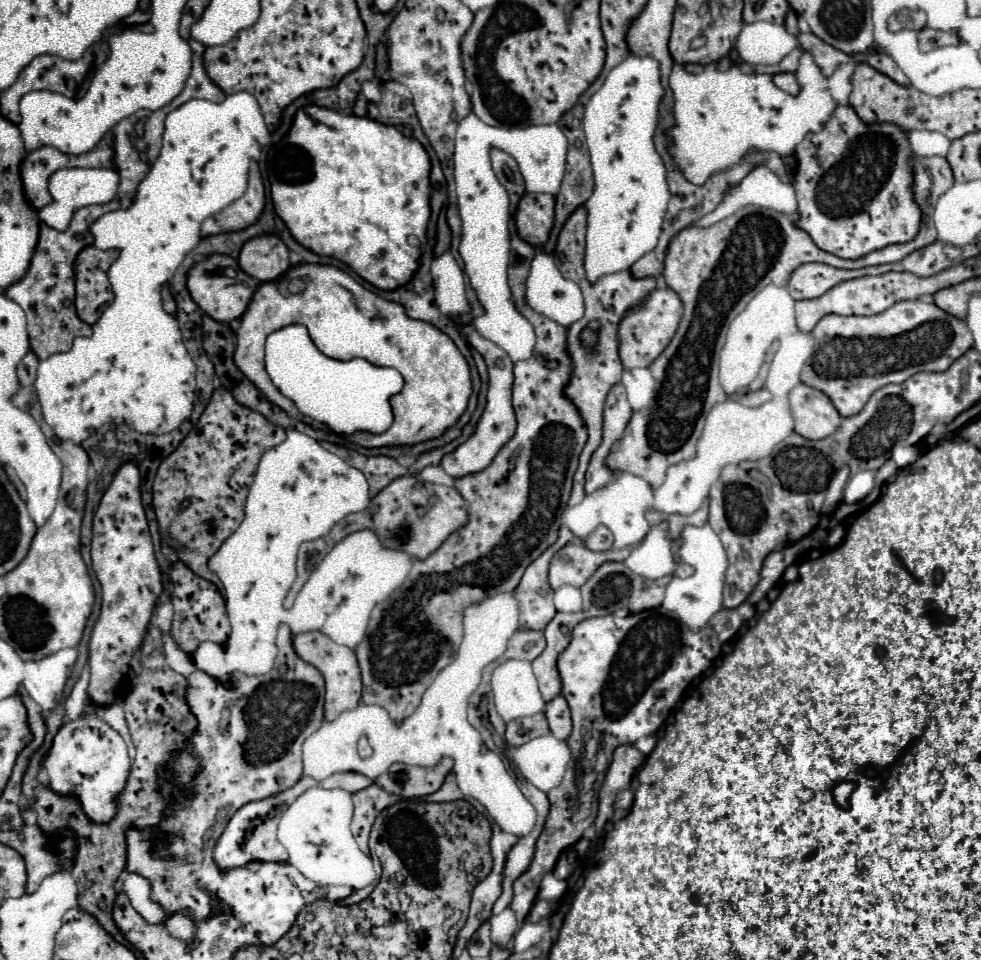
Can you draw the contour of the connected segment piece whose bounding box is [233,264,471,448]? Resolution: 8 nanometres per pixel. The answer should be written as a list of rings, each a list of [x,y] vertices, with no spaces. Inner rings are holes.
[[[327,264],[291,266],[285,276],[263,282],[241,316],[233,360],[267,400],[271,400],[271,392],[279,390],[271,384],[271,378],[265,372],[263,344],[271,332],[287,324],[307,326],[313,344],[329,358],[365,358],[375,366],[391,366],[401,372],[405,386],[389,400],[395,416],[393,426],[381,434],[361,432],[359,444],[365,448],[417,444],[437,438],[445,428],[453,426],[467,408],[471,374],[453,340],[433,324],[409,318],[401,304],[379,298],[365,290],[347,272]]]

